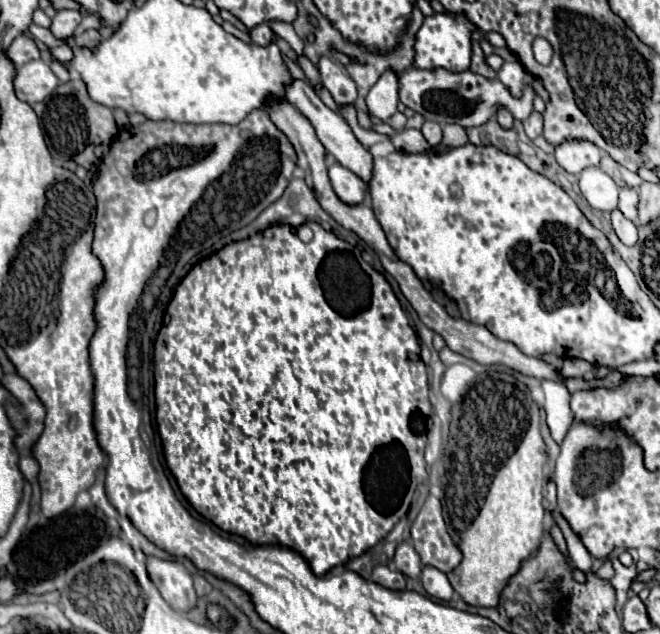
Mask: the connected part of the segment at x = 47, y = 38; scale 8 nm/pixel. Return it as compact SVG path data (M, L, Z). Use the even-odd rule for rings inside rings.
M30 24L28 32L30 32L36 40L44 42L46 46L58 46L58 44L60 44L60 40L56 40L48 28L42 28L42 26L36 26L36 24Z

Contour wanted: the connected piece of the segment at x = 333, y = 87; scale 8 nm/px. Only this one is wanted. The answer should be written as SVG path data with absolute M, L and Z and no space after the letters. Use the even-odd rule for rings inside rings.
M320 58L318 70L322 76L322 84L332 94L332 98L338 106L356 104L356 94L358 94L356 84L342 64L334 62L332 58Z

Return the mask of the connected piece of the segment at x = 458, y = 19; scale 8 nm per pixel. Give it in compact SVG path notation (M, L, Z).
M436 14L428 16L416 34L416 60L414 68L448 68L454 72L468 70L470 66L470 32L474 24L466 16Z

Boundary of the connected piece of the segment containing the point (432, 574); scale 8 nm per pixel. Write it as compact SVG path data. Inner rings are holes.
M426 566L426 568L422 570L420 580L422 580L422 584L424 584L424 590L426 590L430 596L438 598L438 600L446 600L446 602L448 602L448 600L452 598L452 594L454 594L454 590L452 590L446 574L440 572L440 570L436 570L436 568L432 568L432 566Z

